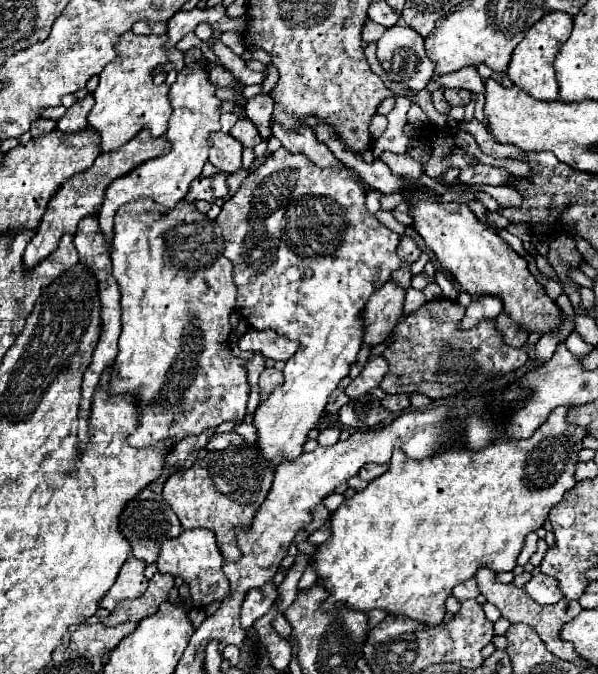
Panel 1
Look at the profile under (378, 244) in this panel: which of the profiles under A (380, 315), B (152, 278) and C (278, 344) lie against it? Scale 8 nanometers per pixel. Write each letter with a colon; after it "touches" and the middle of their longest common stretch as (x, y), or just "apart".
A: touches (365, 306)
B: touches (230, 260)
C: touches (280, 335)

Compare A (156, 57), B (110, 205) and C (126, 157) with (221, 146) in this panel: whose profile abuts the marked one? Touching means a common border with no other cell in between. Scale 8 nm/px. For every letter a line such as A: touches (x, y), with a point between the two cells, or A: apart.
A: apart
B: touches (212, 142)
C: apart

